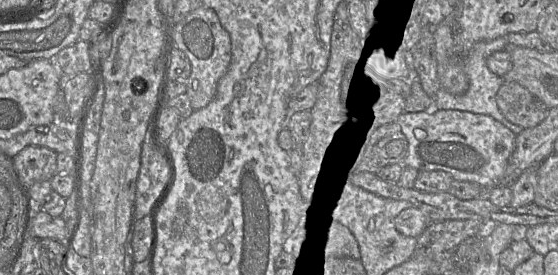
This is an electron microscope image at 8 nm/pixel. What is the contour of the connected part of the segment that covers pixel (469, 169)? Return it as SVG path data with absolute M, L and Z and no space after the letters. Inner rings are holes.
M425 110L421 112L400 112L393 119L407 140L403 167L412 167L418 171L442 170L456 181L469 181L489 190L502 184L509 158L514 148L516 134L489 115L459 110ZM414 129L422 130L422 138L414 136Z

